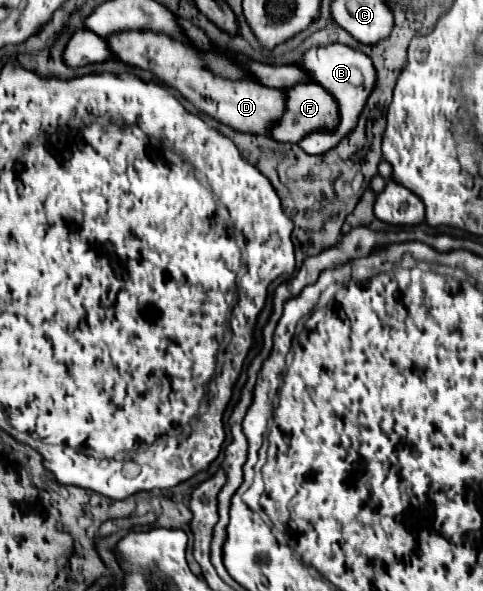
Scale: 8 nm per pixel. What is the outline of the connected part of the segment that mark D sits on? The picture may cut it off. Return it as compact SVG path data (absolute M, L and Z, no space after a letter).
M130 30L124 34L112 34L106 38L106 42L116 60L156 74L160 82L176 88L200 112L216 118L218 122L234 130L250 134L268 134L270 126L284 112L284 90L266 88L252 80L230 80L224 76L216 76L212 70L208 70L208 64L204 64L204 60L190 46L168 38L168 34Z

